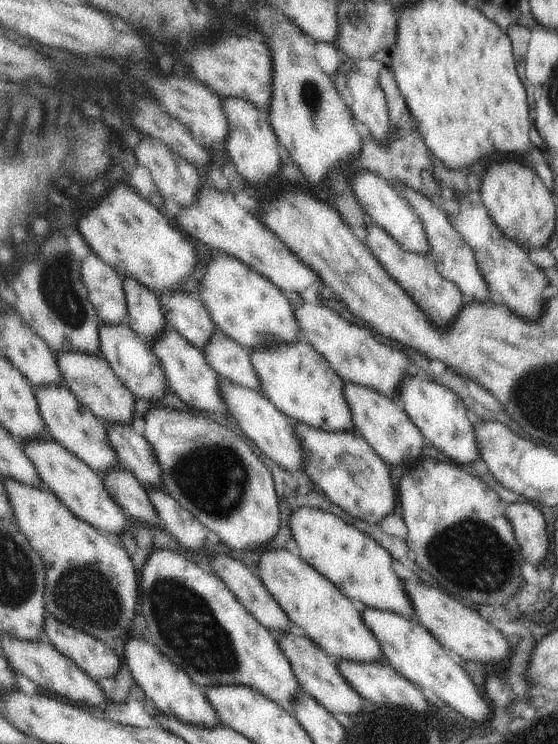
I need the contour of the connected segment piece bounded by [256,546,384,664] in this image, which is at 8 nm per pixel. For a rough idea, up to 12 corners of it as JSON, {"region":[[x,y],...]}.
{"region":[[294,549],[256,576],[295,629],[333,659],[384,658],[360,607]]}

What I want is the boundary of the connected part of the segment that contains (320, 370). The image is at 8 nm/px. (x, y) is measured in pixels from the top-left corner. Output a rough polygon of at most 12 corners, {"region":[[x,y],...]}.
{"region":[[309,342],[250,350],[260,393],[324,432],[354,431],[344,382]]}

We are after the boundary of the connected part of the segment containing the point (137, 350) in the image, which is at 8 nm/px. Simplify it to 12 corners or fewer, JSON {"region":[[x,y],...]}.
{"region":[[100,322],[100,354],[136,399],[169,388],[151,343]]}

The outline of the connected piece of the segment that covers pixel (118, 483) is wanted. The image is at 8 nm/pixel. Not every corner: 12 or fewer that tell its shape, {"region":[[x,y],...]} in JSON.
{"region":[[121,465],[102,472],[112,500],[132,521],[162,528],[146,489]]}

